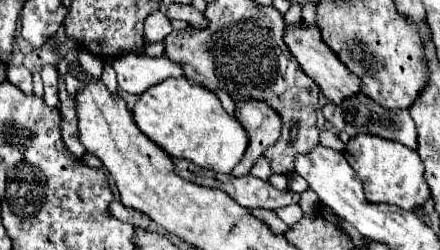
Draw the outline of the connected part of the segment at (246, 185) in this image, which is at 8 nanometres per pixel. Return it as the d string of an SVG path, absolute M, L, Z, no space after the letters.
M174 160L174 172L184 178L184 180L190 180L194 184L200 184L200 186L208 186L208 188L220 188L224 190L228 196L232 196L240 206L244 208L264 208L264 210L278 210L282 206L288 206L288 204L296 204L300 200L300 194L292 192L292 190L278 190L274 188L268 180L260 180L256 176L232 176L232 174L220 174L220 172L208 172L204 168L198 168L194 162L190 160Z

